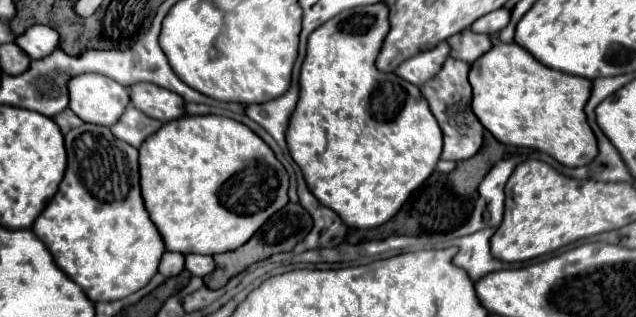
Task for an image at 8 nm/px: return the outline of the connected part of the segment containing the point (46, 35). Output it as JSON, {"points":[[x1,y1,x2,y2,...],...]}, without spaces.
{"points":[[34,24,30,26,22,36,16,38,16,44,30,56,30,58,42,58,56,50,58,46,58,34,50,26]]}

